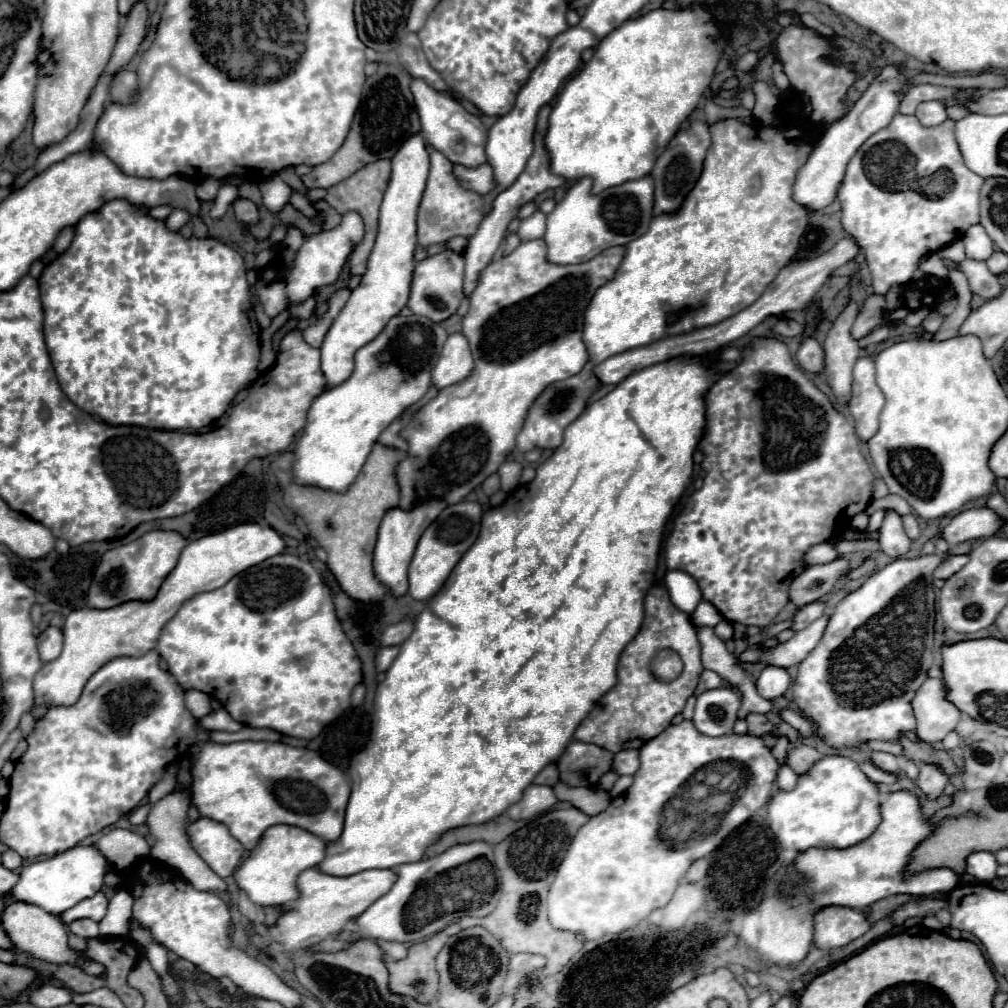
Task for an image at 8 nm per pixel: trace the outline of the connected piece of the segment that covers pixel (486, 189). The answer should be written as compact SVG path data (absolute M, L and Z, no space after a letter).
M485 163L483 167L477 169L467 169L467 167L453 167L455 175L459 177L459 181L463 183L463 187L479 193L479 195L487 195L497 187L497 181L493 177L493 167L489 163Z

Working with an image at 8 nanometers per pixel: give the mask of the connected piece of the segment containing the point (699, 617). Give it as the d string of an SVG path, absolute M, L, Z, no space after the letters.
M701 601L697 609L691 613L691 619L697 627L715 627L719 621L723 621L723 615L707 601Z

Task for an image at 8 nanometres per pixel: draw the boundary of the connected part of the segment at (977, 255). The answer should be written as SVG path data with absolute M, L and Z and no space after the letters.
M981 225L969 227L967 233L963 235L963 243L965 243L967 259L987 261L993 255L993 243Z

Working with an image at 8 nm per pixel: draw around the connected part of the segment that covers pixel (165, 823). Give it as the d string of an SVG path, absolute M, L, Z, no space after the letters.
M189 791L169 793L151 809L151 813L147 817L149 833L155 839L155 845L151 849L151 857L161 861L161 863L165 863L171 869L175 869L183 879L187 879L199 891L221 891L221 893L227 893L225 881L219 875L215 875L215 871L211 871L211 867L207 867L207 863L191 847L191 841L189 841L189 835L187 835L187 825L189 825L187 823L187 809L191 805L191 799L187 795L189 795Z

